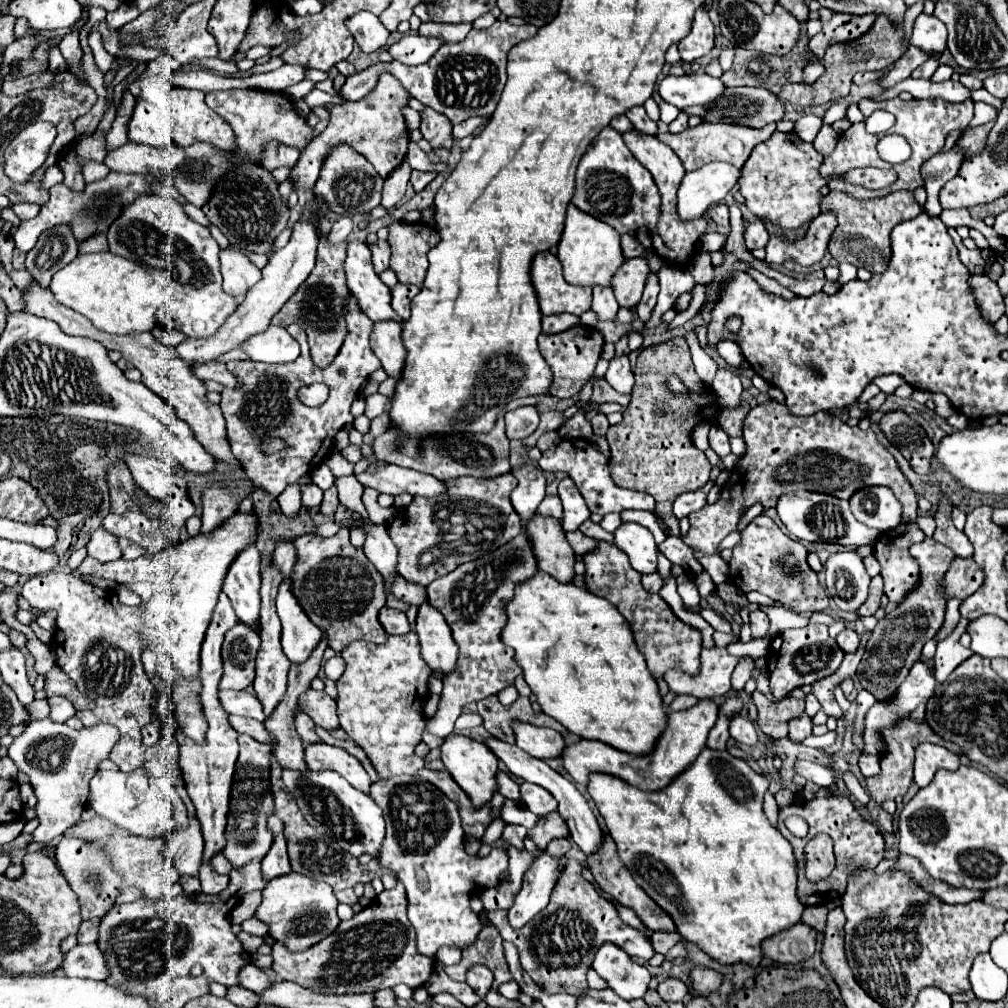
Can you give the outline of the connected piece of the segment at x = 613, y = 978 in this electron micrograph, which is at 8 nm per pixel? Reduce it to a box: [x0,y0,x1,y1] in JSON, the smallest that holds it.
[592,944,650,1000]

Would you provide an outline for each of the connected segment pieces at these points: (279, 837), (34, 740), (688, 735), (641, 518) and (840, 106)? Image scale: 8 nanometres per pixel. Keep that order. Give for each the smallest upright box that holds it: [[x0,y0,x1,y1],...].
[[262,834,292,880],[8,720,118,846],[562,698,718,792],[620,510,666,544],[822,100,852,124]]

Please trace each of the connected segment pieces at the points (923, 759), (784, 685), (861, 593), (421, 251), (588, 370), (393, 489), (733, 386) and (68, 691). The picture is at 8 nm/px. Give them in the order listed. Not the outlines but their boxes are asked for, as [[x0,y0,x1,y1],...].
[[914,744,960,788],[766,624,844,698],[826,550,870,616],[388,222,438,286],[540,326,604,398],[356,466,442,498],[712,370,742,408],[44,666,78,700]]

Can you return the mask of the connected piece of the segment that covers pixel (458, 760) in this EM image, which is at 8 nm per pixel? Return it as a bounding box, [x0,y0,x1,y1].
[442,736,498,808]

